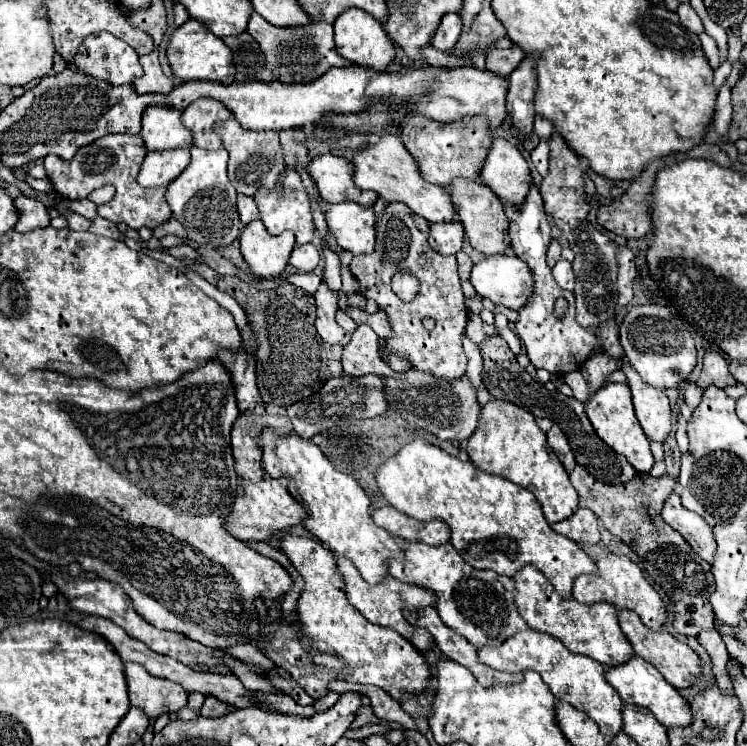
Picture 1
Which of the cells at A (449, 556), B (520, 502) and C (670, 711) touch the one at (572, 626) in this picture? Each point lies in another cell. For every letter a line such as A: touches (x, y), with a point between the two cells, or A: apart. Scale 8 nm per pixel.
A: touches (516, 605)
B: touches (546, 578)
C: touches (621, 663)

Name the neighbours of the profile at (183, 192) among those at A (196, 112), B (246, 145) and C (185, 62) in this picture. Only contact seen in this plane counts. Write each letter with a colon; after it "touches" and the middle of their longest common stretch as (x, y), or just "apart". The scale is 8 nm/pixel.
A: touches (206, 149)
B: touches (226, 170)
C: apart

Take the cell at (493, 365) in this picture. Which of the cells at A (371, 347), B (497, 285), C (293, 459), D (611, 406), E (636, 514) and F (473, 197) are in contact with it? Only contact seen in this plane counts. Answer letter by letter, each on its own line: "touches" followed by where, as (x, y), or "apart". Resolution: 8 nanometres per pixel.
A: apart
B: apart
C: apart
D: touches (605, 442)
E: touches (602, 481)
F: apart

